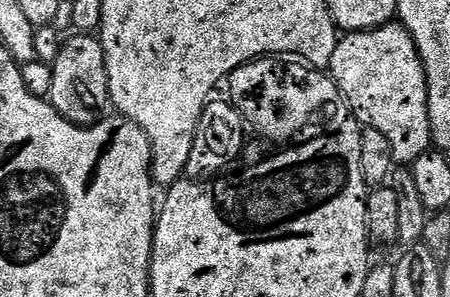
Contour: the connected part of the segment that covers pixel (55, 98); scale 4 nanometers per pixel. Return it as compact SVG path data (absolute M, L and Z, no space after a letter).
M78 33L74 37L62 45L59 56L51 64L53 80L48 101L67 121L76 126L90 127L102 121L111 110L107 60L100 37L92 33Z

